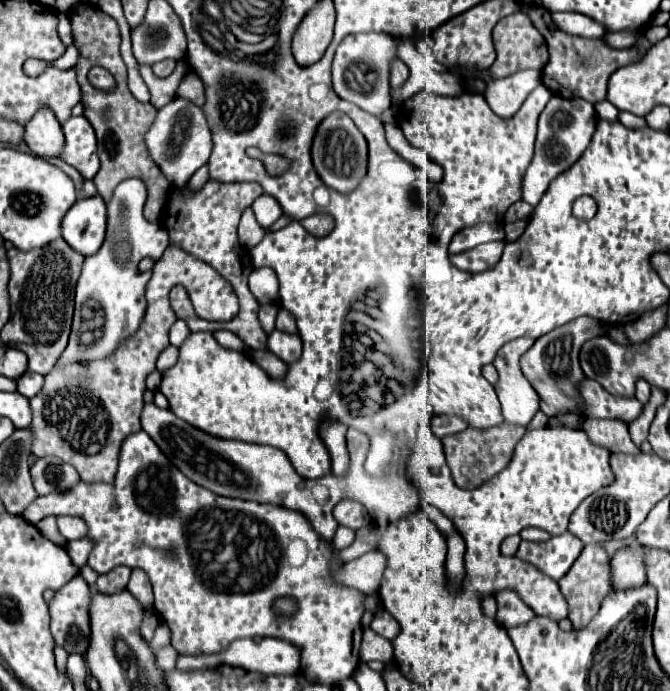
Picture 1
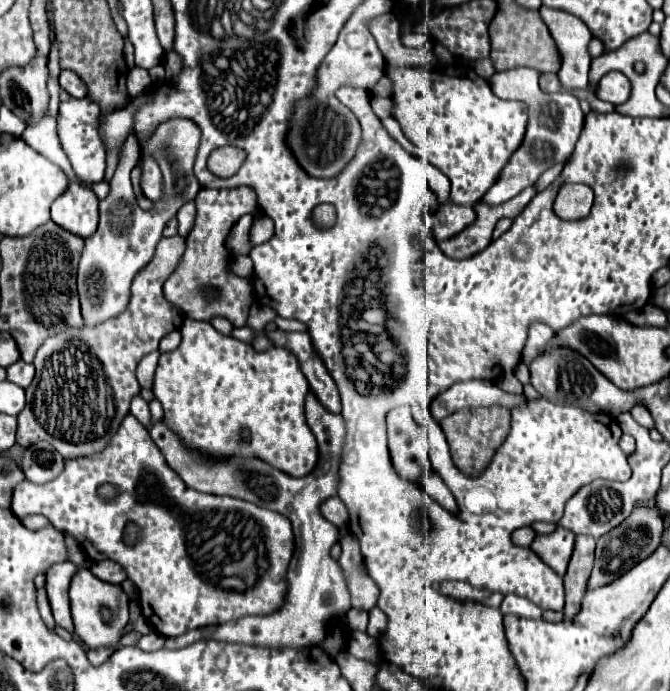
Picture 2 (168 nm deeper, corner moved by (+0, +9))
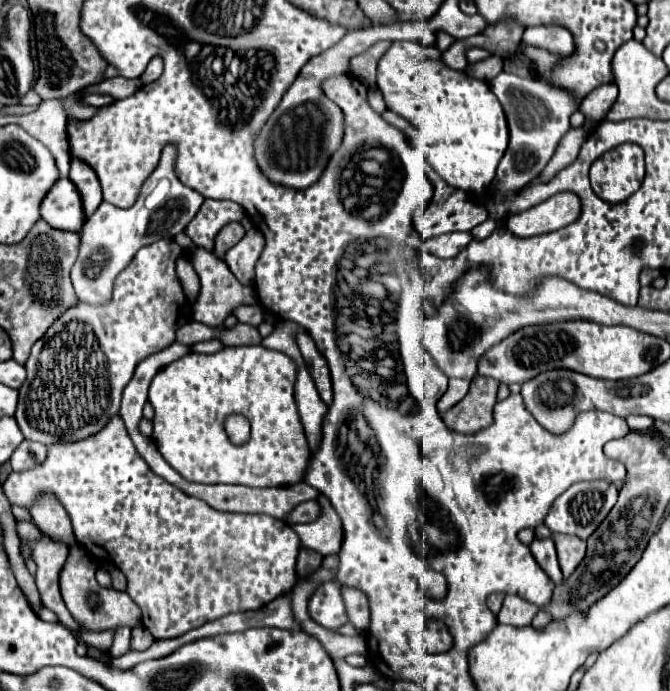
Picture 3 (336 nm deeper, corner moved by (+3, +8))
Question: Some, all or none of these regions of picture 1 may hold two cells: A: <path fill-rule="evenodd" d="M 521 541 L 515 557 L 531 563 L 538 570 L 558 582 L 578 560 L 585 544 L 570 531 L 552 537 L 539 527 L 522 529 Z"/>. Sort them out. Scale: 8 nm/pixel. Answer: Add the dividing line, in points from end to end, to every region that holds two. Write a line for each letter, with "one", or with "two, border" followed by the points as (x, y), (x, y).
A: two, border (550, 536), (545, 540), (539, 541), (533, 539), (523, 540)

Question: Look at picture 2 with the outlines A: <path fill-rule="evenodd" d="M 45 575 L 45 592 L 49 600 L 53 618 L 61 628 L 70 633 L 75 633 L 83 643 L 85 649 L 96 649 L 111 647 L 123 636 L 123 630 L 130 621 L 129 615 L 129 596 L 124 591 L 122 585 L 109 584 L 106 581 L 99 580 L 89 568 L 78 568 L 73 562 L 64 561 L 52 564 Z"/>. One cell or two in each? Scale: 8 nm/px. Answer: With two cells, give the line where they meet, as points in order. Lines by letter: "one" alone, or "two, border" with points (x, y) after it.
A: two, border (79, 569), (70, 578), (69, 587), (73, 632)

